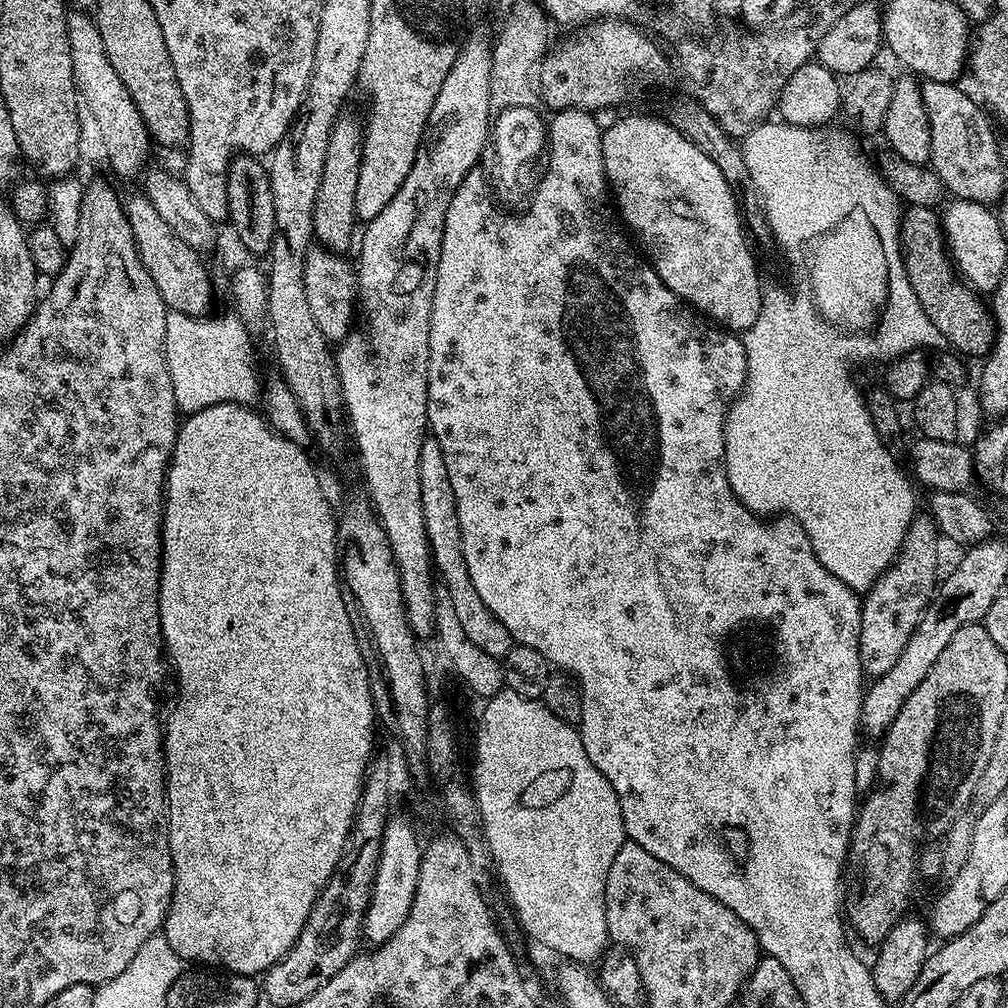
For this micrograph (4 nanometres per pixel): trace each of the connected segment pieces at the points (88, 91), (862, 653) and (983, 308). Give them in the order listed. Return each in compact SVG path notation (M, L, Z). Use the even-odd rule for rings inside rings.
M69 11L68 41L72 51L76 91L79 99L88 103L88 112L92 115L101 138L104 139L104 152L108 155L108 164L118 175L132 180L140 171L145 171L148 147L153 147L154 144L148 126L134 98L130 98L130 90L126 90L122 78L118 78L117 71L110 64L110 58L106 56L106 46L102 46L102 34L98 34L96 21L87 11Z
M919 513L907 528L906 538L891 567L887 568L861 599L859 660L865 675L877 677L890 670L905 649L938 587L939 529L931 515Z
M908 206L903 209L900 222L900 253L904 255L904 265L914 286L914 294L926 310L930 322L938 326L944 336L944 344L955 350L961 357L987 357L992 350L996 326L987 303L981 293L969 286L958 275L952 263L948 241L944 235L942 216L936 208Z

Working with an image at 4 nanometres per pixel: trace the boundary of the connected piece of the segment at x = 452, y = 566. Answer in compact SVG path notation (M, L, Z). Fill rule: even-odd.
M435 438L425 439L422 454L418 454L418 486L422 490L422 518L426 518L426 538L432 551L432 563L439 583L450 593L450 602L460 619L464 633L474 646L486 650L486 654L503 658L513 646L510 630L490 614L486 602L474 590L470 582L470 570L466 570L466 554L462 554L462 530L458 526L458 506L454 502L454 489L450 487L450 474L446 471L446 458Z

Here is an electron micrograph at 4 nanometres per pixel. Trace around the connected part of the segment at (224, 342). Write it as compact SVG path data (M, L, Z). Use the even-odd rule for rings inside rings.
M169 311L166 318L166 366L170 370L170 382L174 382L174 402L181 413L191 414L215 404L252 406L261 399L262 379L256 373L256 356L252 353L252 340L248 337L249 325L236 314L216 315L187 316L182 312Z

